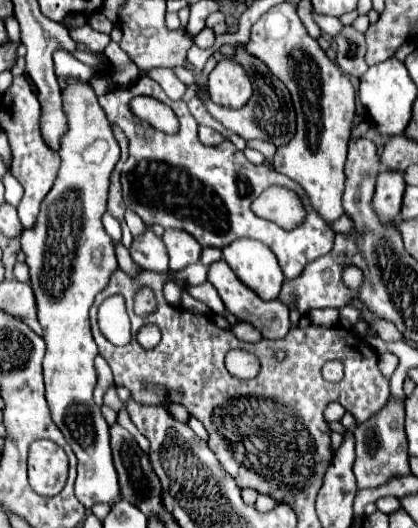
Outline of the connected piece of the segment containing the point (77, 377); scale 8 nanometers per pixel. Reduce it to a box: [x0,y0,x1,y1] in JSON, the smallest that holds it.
[20,77,122,509]

